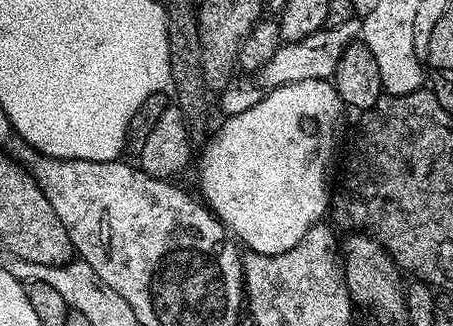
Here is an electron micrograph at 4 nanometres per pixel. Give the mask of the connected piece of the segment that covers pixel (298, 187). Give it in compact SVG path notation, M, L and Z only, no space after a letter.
M300 80L270 88L255 106L226 115L221 129L204 141L205 149L197 164L201 171L200 199L242 245L246 244L248 251L268 256L283 254L324 217L324 212L326 215L331 204L329 159L337 144L341 112L341 99L329 80Z

